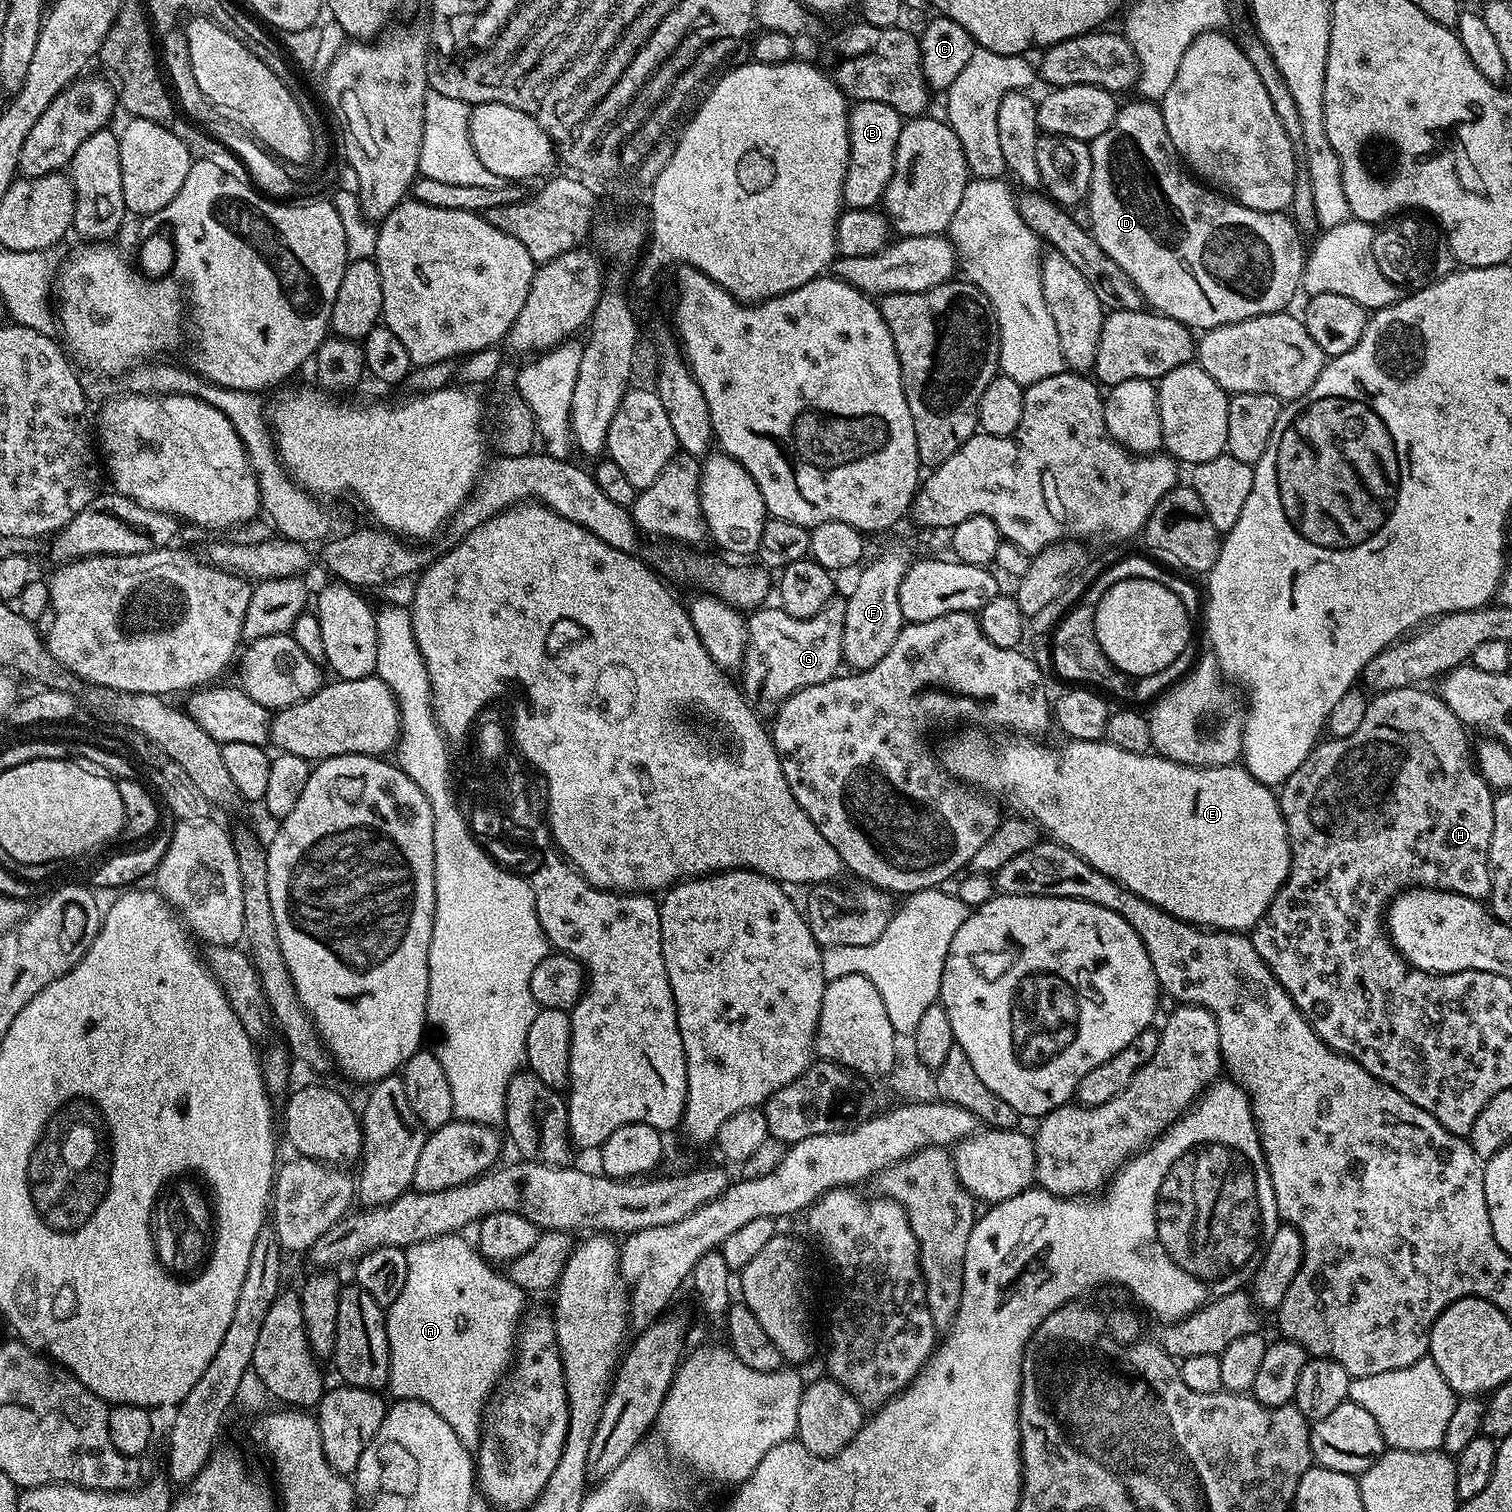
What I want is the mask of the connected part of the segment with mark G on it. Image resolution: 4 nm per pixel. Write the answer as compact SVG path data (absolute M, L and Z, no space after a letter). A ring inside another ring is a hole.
M778 606L768 607L755 609L746 620L748 637L742 688L749 697L760 696L761 702L772 710L798 690L825 684L841 671L846 620L817 620L814 616L794 618Z

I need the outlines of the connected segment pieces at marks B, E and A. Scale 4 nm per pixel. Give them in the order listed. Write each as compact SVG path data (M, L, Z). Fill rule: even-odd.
M862 100L851 105L848 113L848 169L844 179L843 203L850 208L876 208L892 177L896 161L898 134L902 117L886 102Z
M972 726L969 732L958 733L945 746L942 767L949 777L959 778L968 786L975 785L977 789L996 798L1008 796L1009 802L1020 811L1017 813L1023 814L1043 831L1045 828L1055 843L1066 846L1071 852L1081 856L1094 870L1112 877L1126 890L1138 894L1138 898L1158 906L1174 918L1218 932L1247 933L1264 917L1270 902L1276 897L1276 891L1286 882L1288 868L1292 864L1292 851L1288 848L1288 831L1280 813L1280 801L1277 793L1269 785L1258 782L1243 766L1227 764L1221 768L1192 768L1189 764L1165 760L1159 754L1122 750L1118 746L1099 740L1068 740L1061 748L1052 749L1048 749L1044 744L1036 744L1040 742L1032 738L1008 738L1012 740L995 744L984 732L987 731Z
M460 1234L438 1236L412 1244L406 1250L406 1270L408 1271L406 1286L402 1286L402 1294L398 1294L394 1303L387 1305L386 1308L388 1353L390 1354L388 1388L390 1392L393 1392L393 1397L396 1400L417 1400L430 1406L430 1410L434 1410L434 1414L442 1414L442 1418L446 1418L446 1422L450 1422L450 1430L454 1430L454 1434L458 1434L460 1441L472 1450L480 1443L482 1417L486 1411L486 1401L493 1395L494 1389L501 1383L502 1377L509 1371L510 1365L513 1363L518 1325L526 1311L526 1305L524 1305L526 1293L513 1280L508 1279L507 1275L500 1273L499 1276L498 1273L492 1272L493 1265L485 1260L473 1245L471 1248L463 1240L464 1238Z

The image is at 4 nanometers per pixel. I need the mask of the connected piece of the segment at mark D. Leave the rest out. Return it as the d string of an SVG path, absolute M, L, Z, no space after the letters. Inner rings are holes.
M1136 98L1133 104L1128 104L1125 108L1123 105L1117 111L1111 126L1097 140L1091 141L1090 147L1092 149L1092 177L1086 201L1092 219L1090 235L1098 242L1098 246L1102 246L1102 250L1106 250L1106 254L1110 254L1110 258L1114 258L1114 262L1118 262L1118 266L1122 266L1122 270L1126 270L1126 274L1130 274L1134 286L1138 286L1138 290L1144 295L1145 305L1151 311L1158 312L1161 316L1174 318L1193 330L1207 330L1223 324L1258 318L1271 312L1285 311L1289 307L1288 303L1295 298L1296 291L1298 293L1301 291L1306 244L1304 248L1303 242L1300 241L1302 233L1296 227L1291 215L1284 212L1250 210L1189 175L1180 157L1177 156L1175 148L1172 147L1170 138L1166 134L1166 122L1155 103Z

